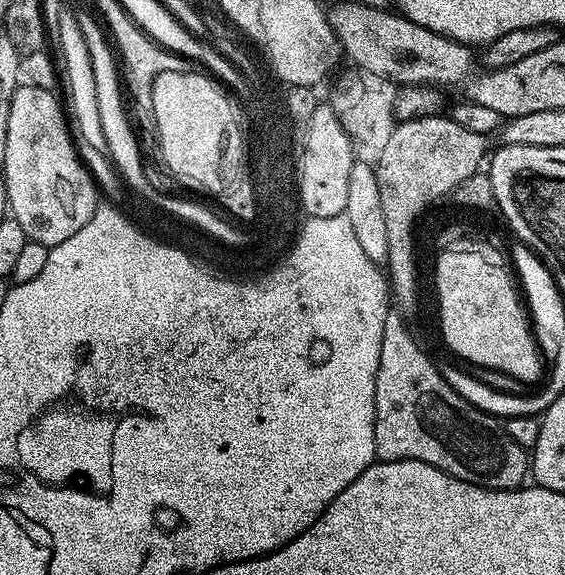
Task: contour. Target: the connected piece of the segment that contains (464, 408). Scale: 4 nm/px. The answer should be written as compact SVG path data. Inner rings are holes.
M397 312L387 313L384 320L384 336L380 344L380 364L376 372L376 388L374 389L374 457L379 462L398 462L402 458L411 458L412 460L420 460L424 464L432 464L436 468L440 468L444 472L448 472L452 476L456 476L460 480L464 480L468 484L476 484L483 486L489 490L517 490L527 481L528 478L528 450L521 447L516 440L512 440L508 436L505 425L498 418L485 414L480 408L474 407L459 396L456 391L449 386L448 381L442 375L439 367L434 367L434 362L418 347L416 339L410 335L410 330L406 327L407 319Z

